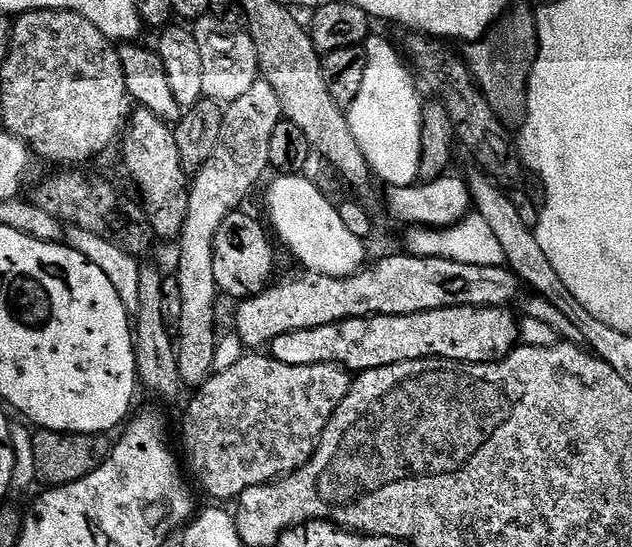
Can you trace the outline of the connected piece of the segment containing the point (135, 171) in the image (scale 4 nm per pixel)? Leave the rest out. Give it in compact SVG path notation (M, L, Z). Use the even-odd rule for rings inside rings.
M137 107L128 116L122 143L123 159L143 193L143 208L156 238L176 240L187 219L190 184L188 172L181 161L174 128L155 113Z

